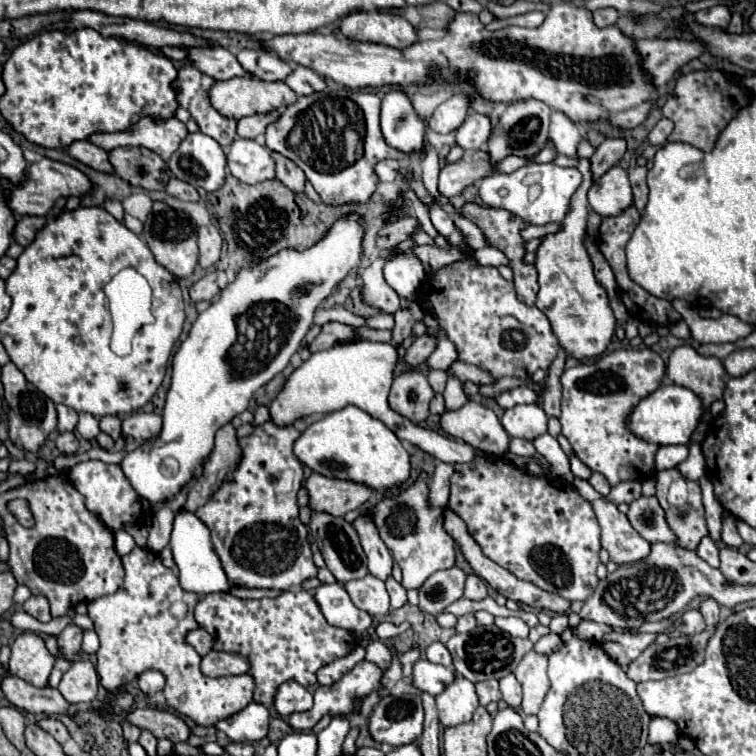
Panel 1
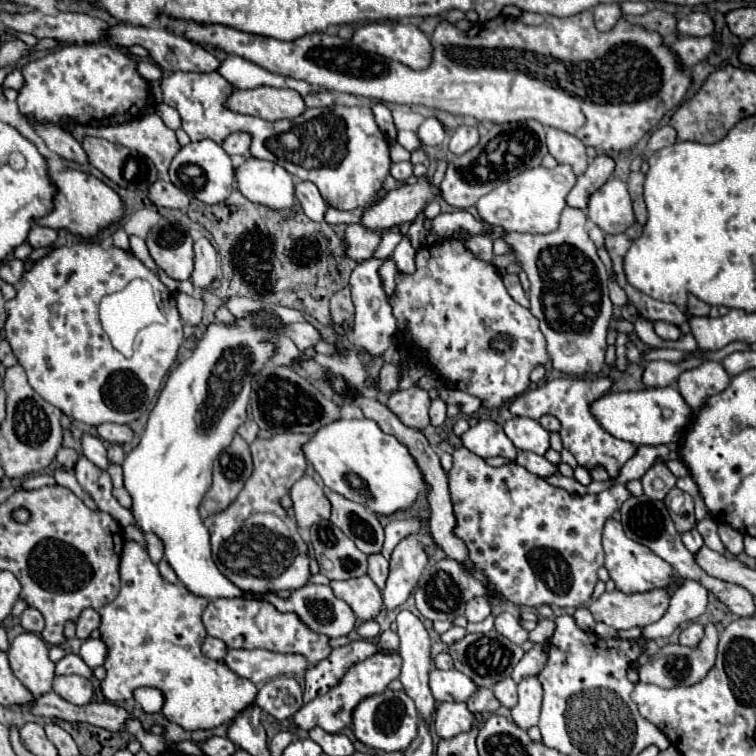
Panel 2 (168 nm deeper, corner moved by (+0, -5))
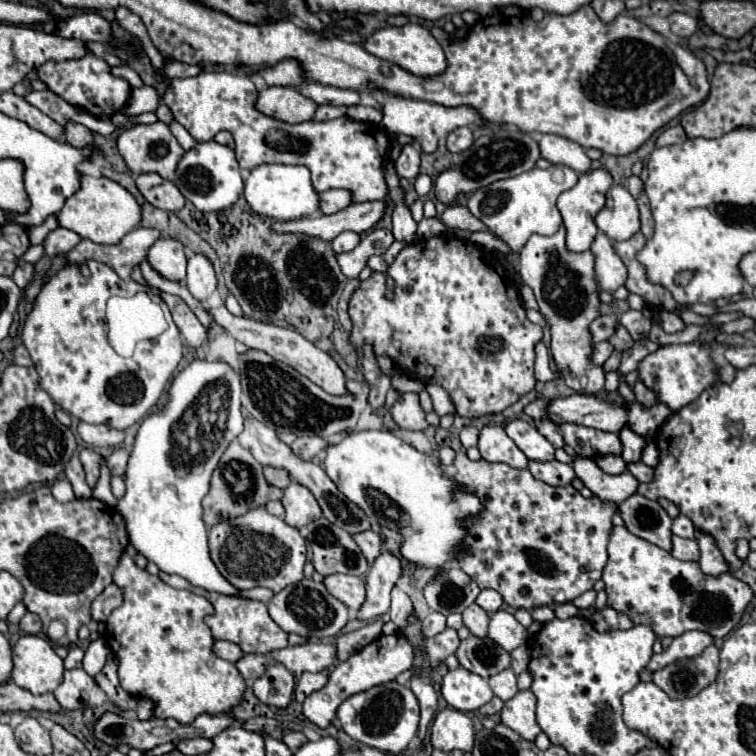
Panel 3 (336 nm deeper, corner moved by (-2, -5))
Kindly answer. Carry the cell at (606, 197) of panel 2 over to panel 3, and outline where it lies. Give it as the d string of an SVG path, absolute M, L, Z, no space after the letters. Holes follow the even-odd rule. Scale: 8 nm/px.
M622 185L606 193L606 205L596 215L596 225L612 241L626 241L640 231L640 213L634 197Z

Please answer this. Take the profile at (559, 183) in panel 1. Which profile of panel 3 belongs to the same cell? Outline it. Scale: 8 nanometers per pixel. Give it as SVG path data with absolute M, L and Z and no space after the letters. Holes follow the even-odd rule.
M550 165L548 169L530 169L530 173L520 173L518 177L508 177L502 181L494 181L488 187L476 189L466 197L466 207L474 217L478 217L486 229L502 239L512 251L522 249L532 233L554 235L562 217L556 207L556 199L562 191L574 187L578 181L578 173L566 165Z

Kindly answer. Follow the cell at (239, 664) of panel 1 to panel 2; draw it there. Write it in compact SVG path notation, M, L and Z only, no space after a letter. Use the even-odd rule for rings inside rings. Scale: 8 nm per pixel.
M230 649L224 657L224 663L238 673L240 677L260 685L278 675L302 675L308 669L308 663L302 655L280 655L266 649Z

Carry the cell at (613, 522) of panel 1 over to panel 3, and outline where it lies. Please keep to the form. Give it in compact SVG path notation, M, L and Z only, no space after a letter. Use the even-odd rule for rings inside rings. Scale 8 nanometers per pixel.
M626 527L612 529L602 581L606 583L608 605L626 613L634 625L650 625L658 639L678 637L686 631L704 631L716 639L724 639L738 627L754 599L750 585L732 573L720 573L718 577L702 573L700 577L698 561L678 561L664 549L658 549L658 545L634 537Z

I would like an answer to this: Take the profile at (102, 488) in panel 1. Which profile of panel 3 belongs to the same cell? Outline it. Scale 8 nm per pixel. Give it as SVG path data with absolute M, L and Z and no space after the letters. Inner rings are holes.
M82 449L80 451L80 461L84 465L86 471L86 481L90 487L96 485L98 475L100 475L100 463L102 463L102 455L96 453L94 449Z

